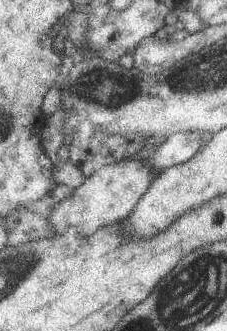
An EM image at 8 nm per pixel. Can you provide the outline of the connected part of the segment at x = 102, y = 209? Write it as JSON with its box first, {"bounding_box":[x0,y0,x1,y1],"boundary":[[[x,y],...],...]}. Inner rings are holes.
{"bounding_box":[48,159,155,237],"boundary":[[[124,159],[104,165],[100,170],[85,178],[68,197],[64,197],[58,205],[50,209],[48,223],[56,234],[64,233],[70,227],[78,227],[78,233],[82,237],[88,237],[102,225],[123,221],[134,209],[140,197],[144,195],[144,191],[150,187],[155,174],[142,159]]]}

